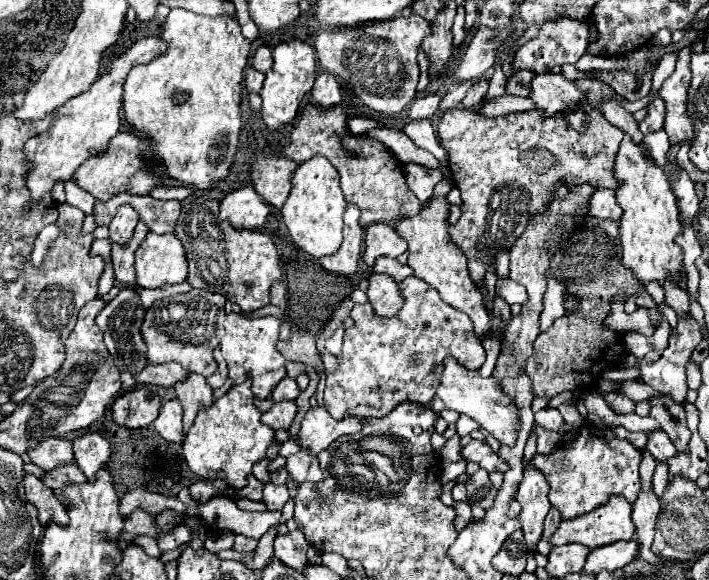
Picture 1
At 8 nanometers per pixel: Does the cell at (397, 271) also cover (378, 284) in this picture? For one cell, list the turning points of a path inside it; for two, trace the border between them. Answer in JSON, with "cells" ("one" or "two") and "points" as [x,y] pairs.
{"cells":"two","points":[[372,273],[381,273],[387,276],[391,276],[391,278],[393,280],[396,280],[398,283]]}

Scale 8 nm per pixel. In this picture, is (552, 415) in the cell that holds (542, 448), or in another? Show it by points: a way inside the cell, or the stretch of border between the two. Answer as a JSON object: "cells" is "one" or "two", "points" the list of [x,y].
{"cells":"two","points":[[534,424],[539,424],[540,426],[543,426],[546,430],[553,430],[554,432],[559,432]]}

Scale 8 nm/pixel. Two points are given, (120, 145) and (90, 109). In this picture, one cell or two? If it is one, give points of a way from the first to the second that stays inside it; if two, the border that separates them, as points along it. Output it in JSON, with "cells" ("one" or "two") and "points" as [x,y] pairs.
{"cells":"two","points":[[70,180],[71,176],[87,160],[105,154],[109,149],[110,141],[120,132]]}

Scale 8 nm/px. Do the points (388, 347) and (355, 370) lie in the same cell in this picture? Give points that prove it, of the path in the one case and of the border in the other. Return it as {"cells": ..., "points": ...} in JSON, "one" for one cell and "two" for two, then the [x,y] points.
{"cells":"one","points":[[366,354]]}

